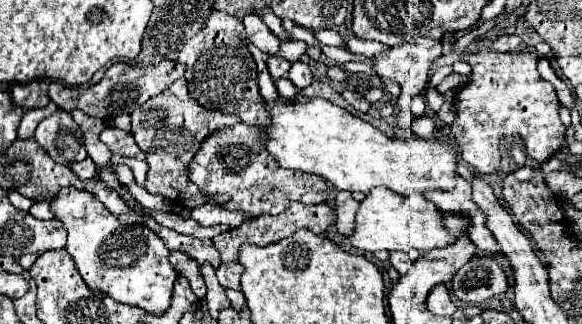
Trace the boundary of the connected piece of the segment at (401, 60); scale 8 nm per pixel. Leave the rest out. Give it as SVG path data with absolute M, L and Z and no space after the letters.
M415 38L415 40L409 40L401 46L395 46L379 56L375 56L375 72L391 82L397 82L401 86L401 98L399 98L399 110L397 110L397 128L403 132L403 134L409 134L411 132L411 126L413 126L413 120L415 116L411 114L411 100L415 96L421 96L427 82L429 82L429 66L435 62L435 56L439 56L443 52L443 40L431 40L431 38Z

